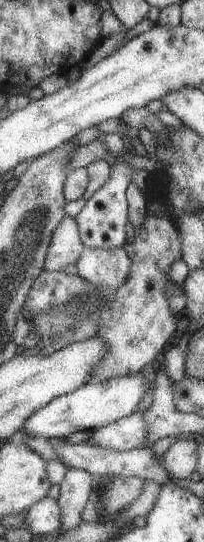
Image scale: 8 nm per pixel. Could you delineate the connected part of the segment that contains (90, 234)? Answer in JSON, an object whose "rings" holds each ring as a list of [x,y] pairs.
{"rings":[[[127,152],[125,156],[121,156],[118,164],[113,166],[113,176],[111,180],[105,184],[105,187],[89,200],[89,204],[81,215],[78,217],[81,236],[85,242],[86,248],[101,248],[111,250],[113,248],[121,248],[127,244],[129,240],[129,198],[127,198],[127,190],[133,184],[133,178],[139,170],[145,170],[149,173],[169,170],[169,164],[159,162],[157,159],[151,159],[145,156],[138,156],[133,152]]]}

